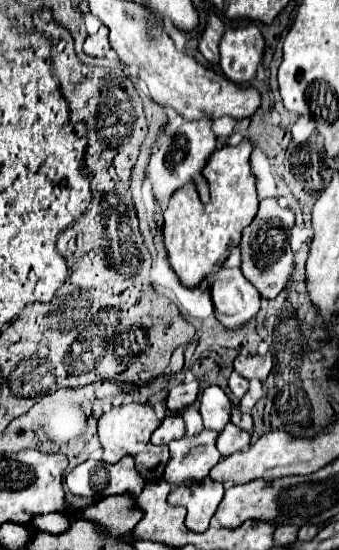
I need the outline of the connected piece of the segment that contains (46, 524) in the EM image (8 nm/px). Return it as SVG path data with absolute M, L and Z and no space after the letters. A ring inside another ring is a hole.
M41 515L41 519L37 519L37 527L49 533L65 531L67 525L69 525L69 519L65 519L65 515Z

